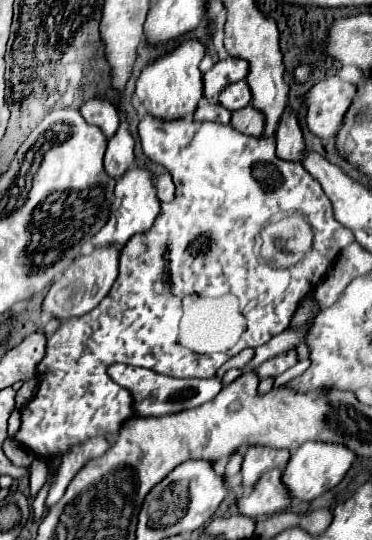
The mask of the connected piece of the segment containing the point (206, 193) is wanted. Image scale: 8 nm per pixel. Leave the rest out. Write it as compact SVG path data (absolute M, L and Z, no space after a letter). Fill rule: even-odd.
M148 114L142 116L138 132L142 138L144 154L172 174L176 184L176 198L162 204L154 226L146 234L136 234L122 248L120 274L108 296L88 314L62 322L60 328L48 338L46 354L38 364L38 390L34 400L22 408L22 426L16 434L20 444L30 448L34 454L40 454L42 458L64 454L70 450L70 446L92 436L116 436L122 422L134 414L130 392L112 382L112 378L106 374L110 364L126 362L174 378L214 378L216 370L240 350L258 348L276 334L284 332L300 300L316 288L316 284L334 264L336 256L354 240L350 230L346 230L346 226L334 218L332 204L326 198L322 186L310 178L302 164L282 162L282 158L276 156L274 136L250 138L232 126L218 122L194 122L190 118L164 122ZM286 210L298 210L308 218L314 232L314 244L300 264L290 268L270 268L254 254L254 242L266 220L276 212ZM166 274L170 274L168 284L164 282ZM226 292L240 300L240 310L248 320L248 328L240 342L224 354L194 354L188 348L182 348L176 340L178 322L182 316L182 298L188 294L222 296Z

